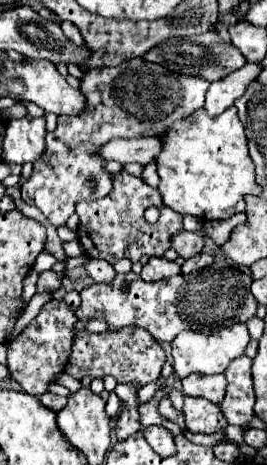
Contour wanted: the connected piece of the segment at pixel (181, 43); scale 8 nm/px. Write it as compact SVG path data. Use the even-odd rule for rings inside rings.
M213 30L205 32L201 36L181 36L181 38L169 38L161 44L157 44L155 48L151 48L143 60L155 60L157 64L163 64L165 68L179 72L179 74L193 74L193 76L201 76L207 82L217 82L223 80L229 72L239 70L245 64L245 58L241 56L241 52L237 52L237 48L225 44Z

